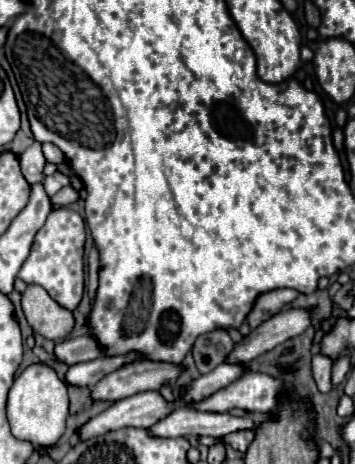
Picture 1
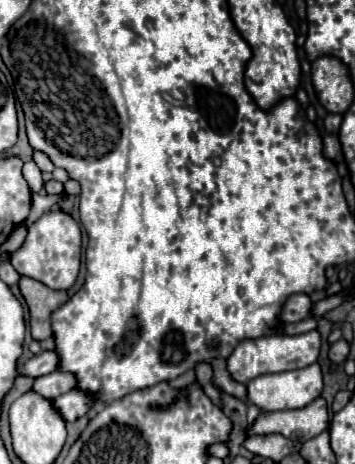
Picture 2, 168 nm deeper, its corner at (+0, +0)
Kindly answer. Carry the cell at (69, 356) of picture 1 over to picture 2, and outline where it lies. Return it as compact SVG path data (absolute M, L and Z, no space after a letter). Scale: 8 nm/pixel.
M45 350L39 356L33 356L23 368L19 368L19 374L27 374L27 376L43 376L49 372L55 372L59 368L59 356L55 350Z

